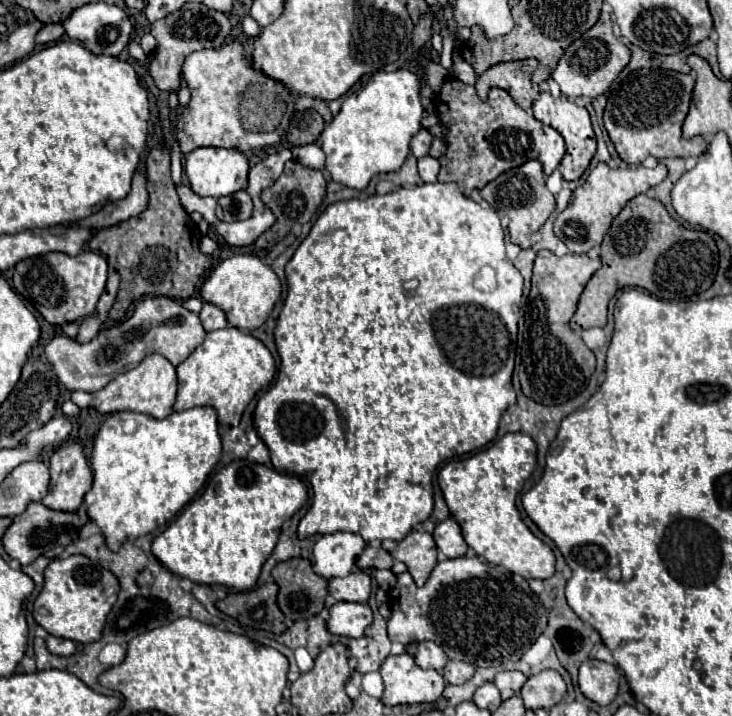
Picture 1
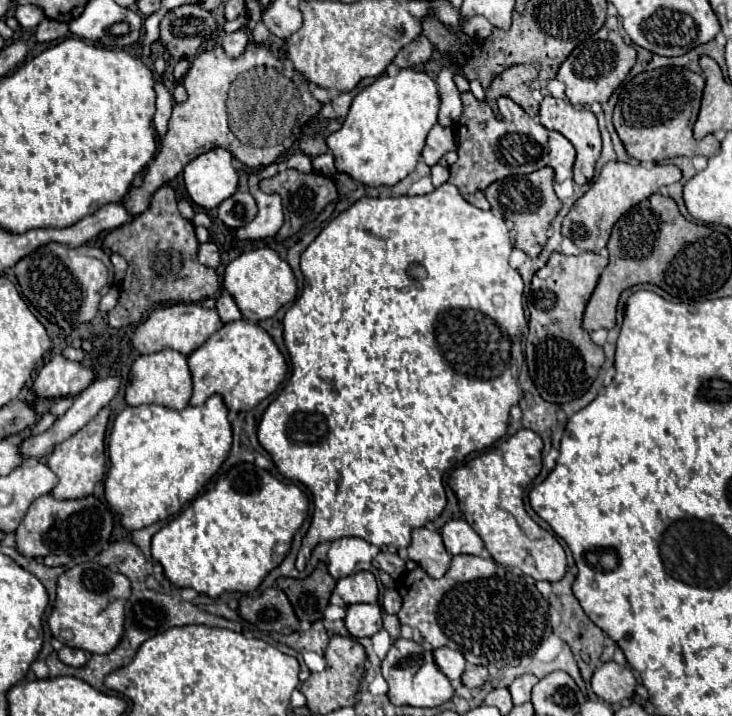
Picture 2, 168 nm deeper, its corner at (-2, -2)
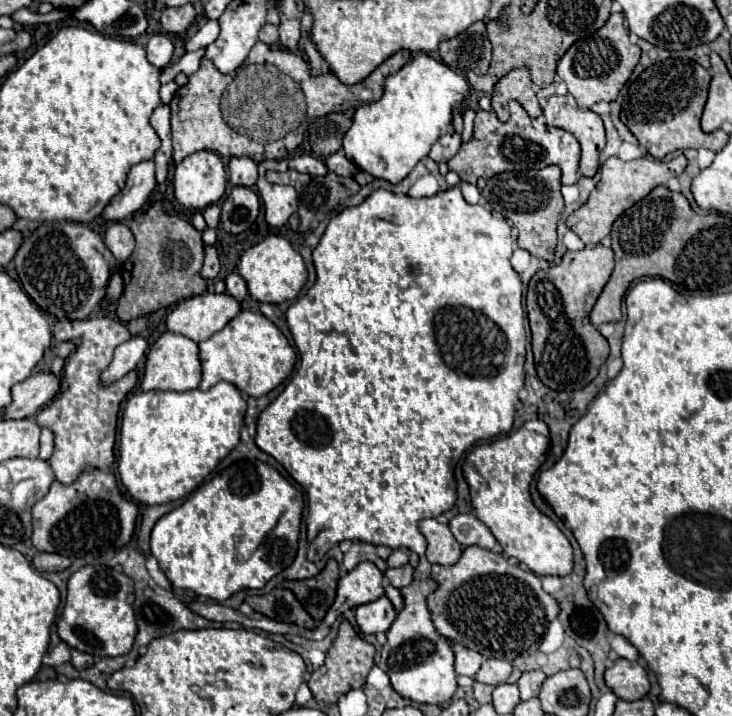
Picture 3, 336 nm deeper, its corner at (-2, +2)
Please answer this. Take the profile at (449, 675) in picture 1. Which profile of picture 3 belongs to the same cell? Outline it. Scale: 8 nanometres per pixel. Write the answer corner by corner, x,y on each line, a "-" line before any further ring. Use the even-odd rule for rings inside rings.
489,658
481,664
479,672
475,674
475,680
481,684
503,684
511,674
511,662
505,660
497,660
497,658

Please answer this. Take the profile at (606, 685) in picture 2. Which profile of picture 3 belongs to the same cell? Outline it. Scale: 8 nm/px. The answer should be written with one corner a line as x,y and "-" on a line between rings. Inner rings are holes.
617,658
605,670
605,684
623,700
639,700
649,692
649,678
639,662

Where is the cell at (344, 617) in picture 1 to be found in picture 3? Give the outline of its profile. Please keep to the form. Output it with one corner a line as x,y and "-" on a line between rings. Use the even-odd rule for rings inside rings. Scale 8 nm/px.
381,596
373,602
361,604
355,610
355,620
357,626
363,634
377,634
377,632
387,632
389,626
393,624
397,612
393,610
393,604
389,602
387,596

